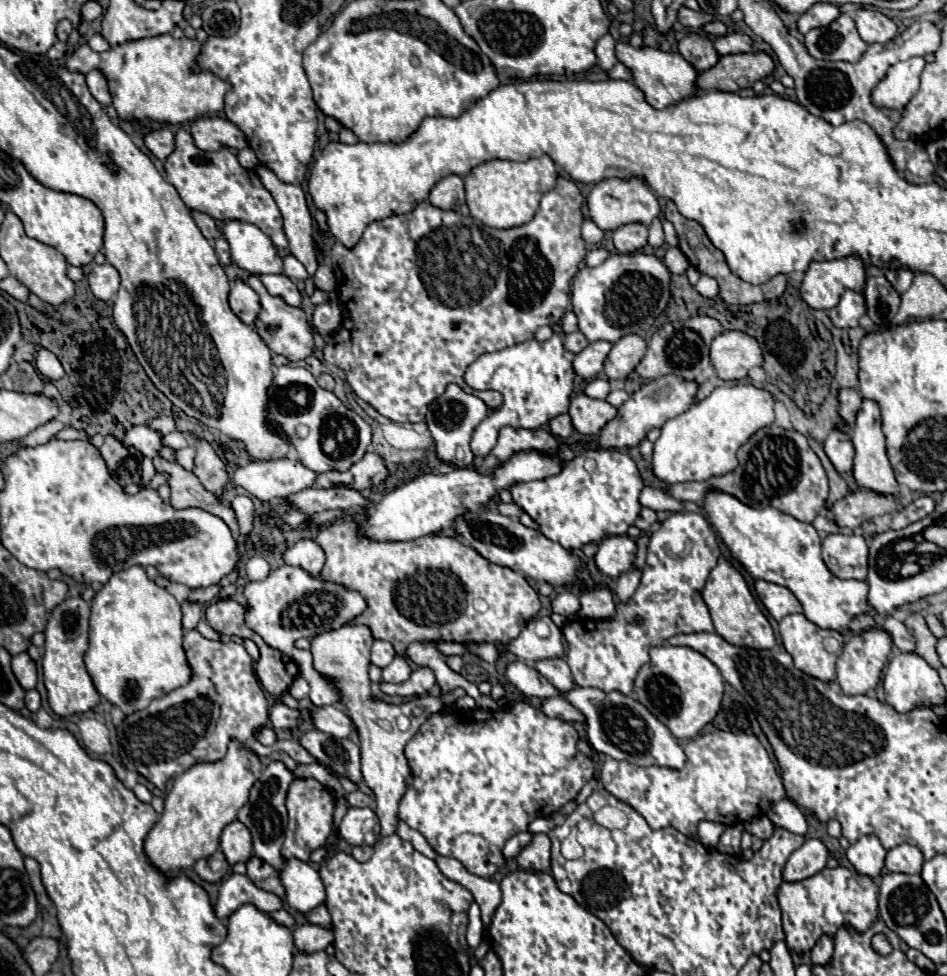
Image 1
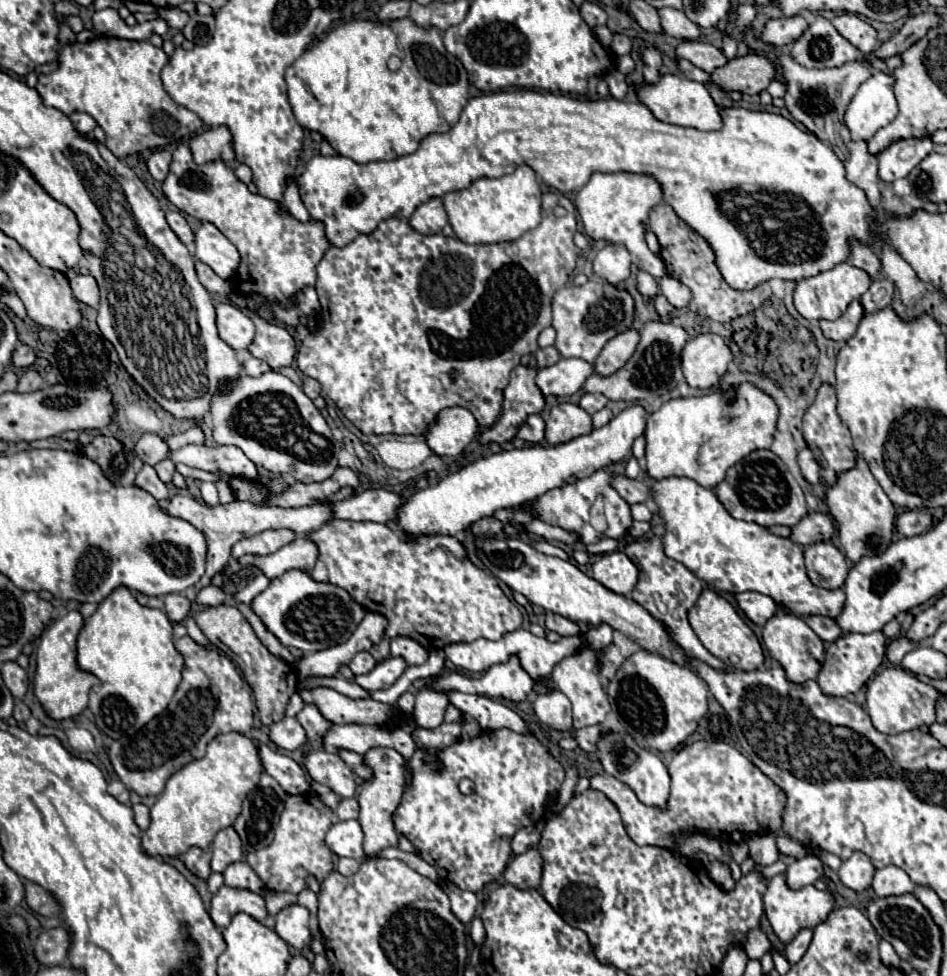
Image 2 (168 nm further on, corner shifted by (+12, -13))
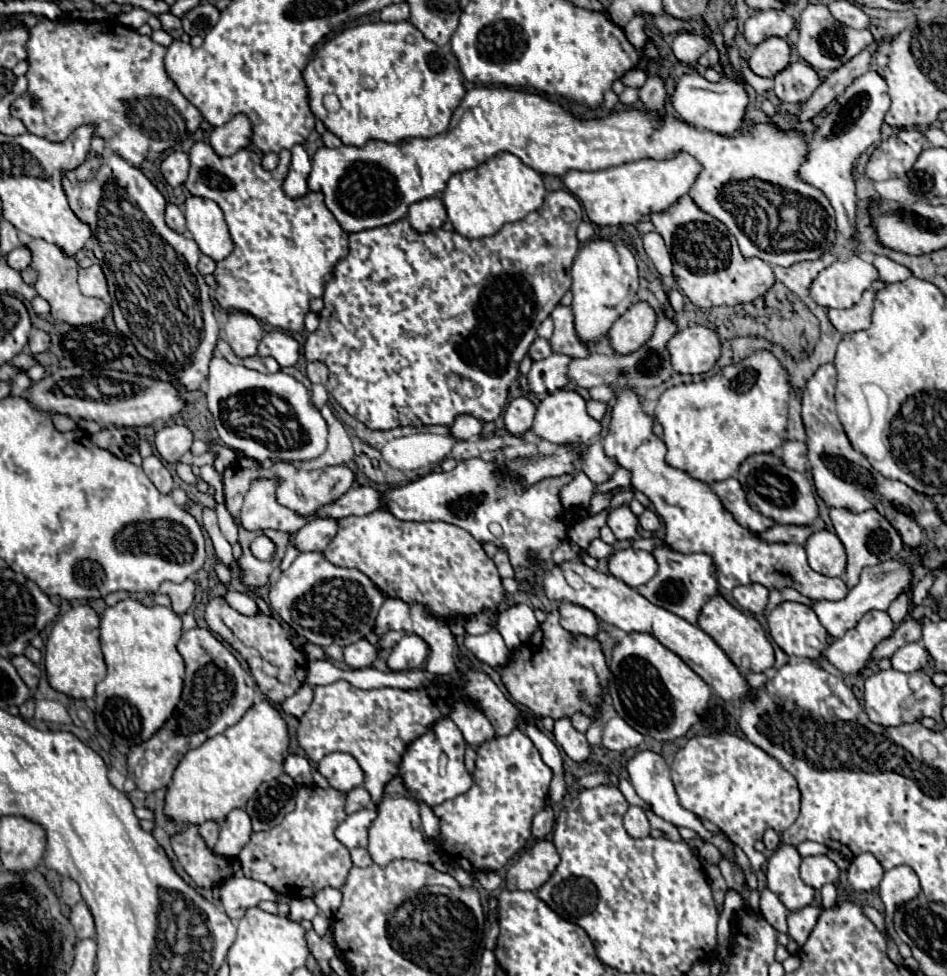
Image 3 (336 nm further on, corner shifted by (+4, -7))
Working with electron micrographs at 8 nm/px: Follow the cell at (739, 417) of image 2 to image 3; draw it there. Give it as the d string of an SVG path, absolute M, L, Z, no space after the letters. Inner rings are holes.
M759 351L755 355L759 357L743 359L743 367L733 377L717 373L699 383L675 385L661 395L655 407L655 419L663 425L663 443L667 445L665 461L671 467L683 469L705 483L717 483L733 477L749 455L775 453L781 449L787 439L787 403L791 391L789 377L769 351Z

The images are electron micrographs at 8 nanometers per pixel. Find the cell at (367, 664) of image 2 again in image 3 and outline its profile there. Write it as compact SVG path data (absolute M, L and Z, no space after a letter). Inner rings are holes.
M361 639L361 641L353 643L353 645L347 645L343 651L345 651L345 663L351 669L371 667L373 661L377 659L377 649L365 639Z

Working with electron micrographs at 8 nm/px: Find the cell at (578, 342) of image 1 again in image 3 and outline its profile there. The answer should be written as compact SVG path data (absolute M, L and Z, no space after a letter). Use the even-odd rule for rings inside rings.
M537 337L537 339L533 341L533 347L529 347L529 355L533 357L533 361L545 359L545 357L549 357L551 353L553 353L551 343L549 343L547 339L541 339L541 337Z

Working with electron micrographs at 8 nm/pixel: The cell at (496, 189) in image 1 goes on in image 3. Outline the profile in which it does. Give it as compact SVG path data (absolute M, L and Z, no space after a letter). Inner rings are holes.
M501 153L477 169L453 175L443 191L443 203L449 221L453 223L455 231L467 239L495 235L503 229L503 225L525 219L531 211L537 211L543 205L543 197L543 175L527 167L511 153Z

